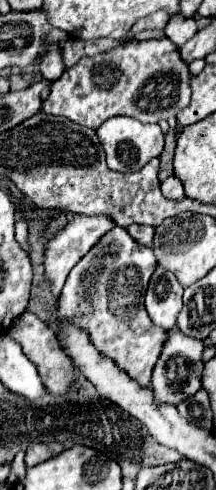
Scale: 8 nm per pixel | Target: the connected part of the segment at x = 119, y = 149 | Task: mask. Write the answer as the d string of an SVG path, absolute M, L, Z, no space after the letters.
M111 117L99 129L97 137L105 149L107 165L113 171L139 171L149 159L159 157L163 151L163 137L159 125L143 125L131 117Z

